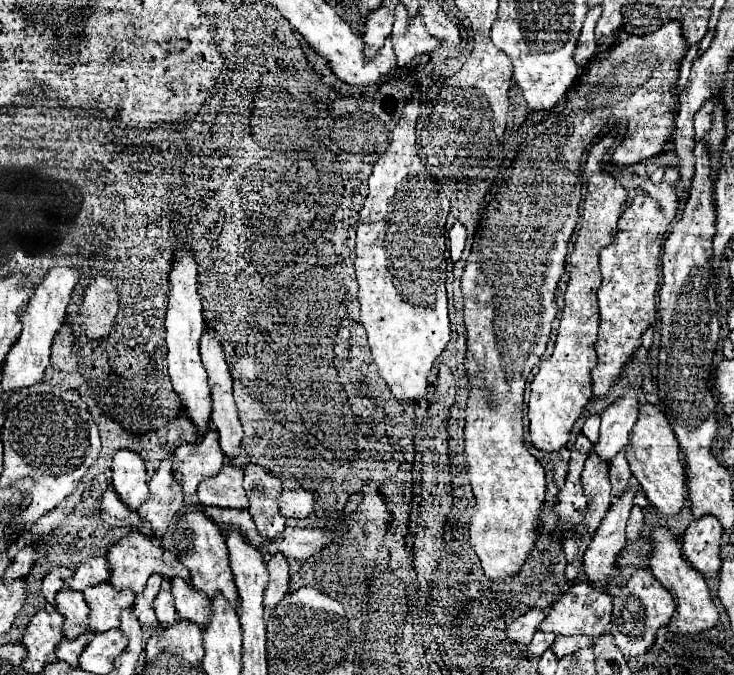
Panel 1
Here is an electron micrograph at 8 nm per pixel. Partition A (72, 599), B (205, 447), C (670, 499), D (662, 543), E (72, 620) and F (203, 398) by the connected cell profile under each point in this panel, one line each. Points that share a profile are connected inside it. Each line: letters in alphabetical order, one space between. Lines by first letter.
A E
B
C
D
F

